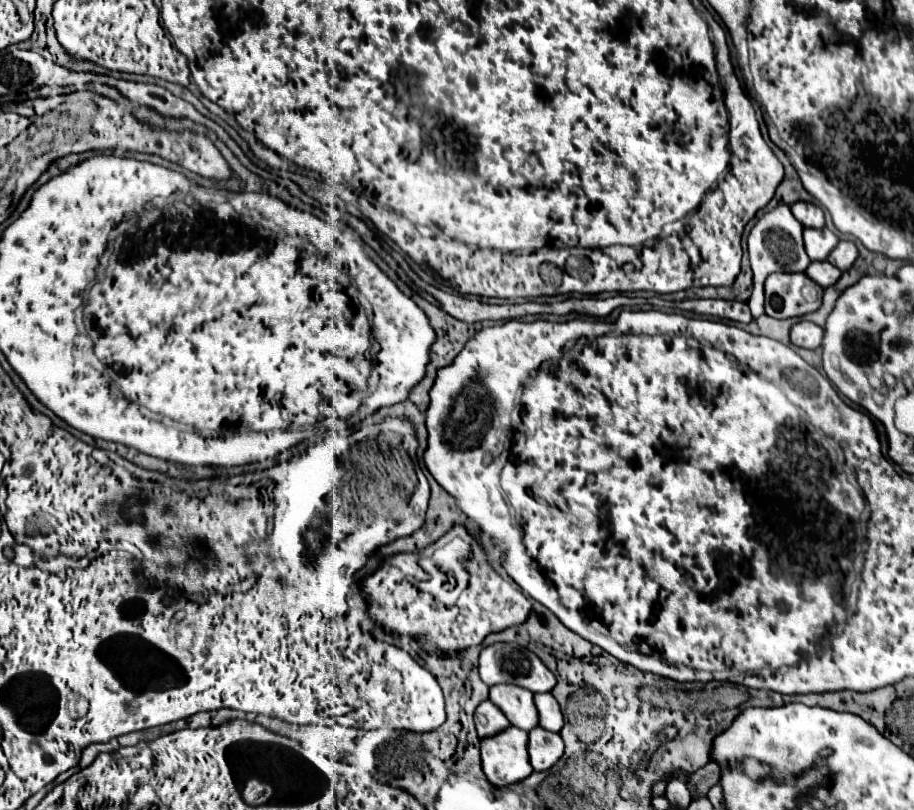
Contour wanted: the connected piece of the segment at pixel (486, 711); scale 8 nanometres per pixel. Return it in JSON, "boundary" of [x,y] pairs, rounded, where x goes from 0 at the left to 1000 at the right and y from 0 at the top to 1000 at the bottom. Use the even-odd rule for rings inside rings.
{"boundary":[[[530,864],[521,879],[519,879],[519,894],[521,894],[521,904],[525,911],[534,911],[540,909],[549,901],[554,901],[558,896],[556,886],[549,881],[549,877],[545,872],[540,872],[536,864]]]}

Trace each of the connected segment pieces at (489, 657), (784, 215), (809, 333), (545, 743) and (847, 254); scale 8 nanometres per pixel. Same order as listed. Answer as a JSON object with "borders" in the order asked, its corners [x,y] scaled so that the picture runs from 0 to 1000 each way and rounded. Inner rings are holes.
{"borders":[[[[538,795],[525,805],[525,837],[534,844],[565,844],[580,854],[602,854],[608,847],[606,832],[593,820],[593,815],[567,795]]],[[[856,252],[838,262],[823,281],[818,291],[818,314],[825,336],[825,351],[823,351],[823,363],[818,368],[818,378],[825,393],[836,388],[836,346],[845,336],[880,336],[884,331],[886,319],[877,301],[877,284],[880,284],[877,277],[864,262],[864,254],[856,254]]],[[[873,398],[867,402],[867,410],[864,410],[864,420],[869,427],[875,427],[875,430],[895,430],[899,425],[899,412],[902,407],[895,402],[895,400],[888,400],[888,398]]],[[[591,896],[580,901],[580,916],[578,916],[578,931],[580,931],[580,943],[586,953],[604,948],[613,933],[617,931],[617,916],[613,906],[600,904]]],[[[917,299],[917,304],[906,316],[906,323],[919,333],[928,333],[937,319],[939,319],[939,309],[934,299]]]]}

